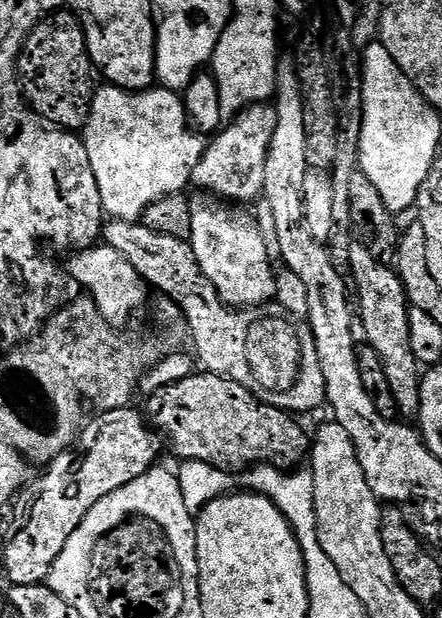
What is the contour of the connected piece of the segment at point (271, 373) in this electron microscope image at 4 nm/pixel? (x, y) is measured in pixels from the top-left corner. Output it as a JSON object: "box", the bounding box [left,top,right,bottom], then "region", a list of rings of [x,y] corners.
{"box":[101,220,327,413],"region":[[[111,220],[108,221],[101,233],[104,243],[126,257],[131,265],[138,270],[143,279],[147,281],[148,285],[155,289],[157,288],[161,293],[165,294],[169,299],[173,300],[184,312],[184,319],[186,320],[186,329],[191,341],[195,346],[194,353],[200,362],[200,365],[204,368],[204,371],[215,373],[218,376],[228,377],[229,379],[245,386],[251,393],[258,395],[259,399],[263,400],[269,406],[277,406],[278,408],[285,408],[288,410],[294,409],[296,413],[299,412],[311,412],[314,408],[324,407],[327,404],[327,386],[325,384],[325,374],[321,368],[321,358],[317,354],[317,346],[315,345],[315,335],[311,332],[310,327],[301,325],[302,323],[296,322],[294,319],[288,318],[286,315],[278,314],[279,316],[271,316],[268,320],[258,320],[260,312],[255,308],[236,308],[232,305],[228,305],[223,299],[220,298],[219,291],[216,287],[209,282],[207,276],[204,274],[199,263],[196,261],[196,254],[193,250],[190,241],[173,238],[172,235],[160,234],[155,230],[151,230],[149,227],[145,227],[141,222],[127,221],[127,220]]]}

